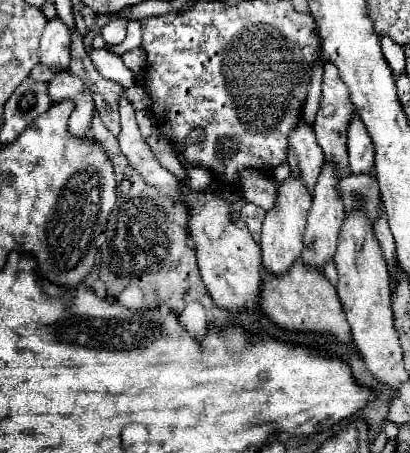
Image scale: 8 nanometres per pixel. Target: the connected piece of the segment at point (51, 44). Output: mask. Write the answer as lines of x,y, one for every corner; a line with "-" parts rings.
51,19
41,35
39,57
45,67
59,67
61,71
69,69
71,63
71,37
61,19

